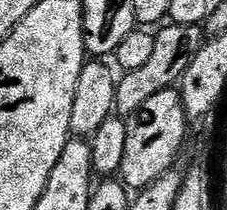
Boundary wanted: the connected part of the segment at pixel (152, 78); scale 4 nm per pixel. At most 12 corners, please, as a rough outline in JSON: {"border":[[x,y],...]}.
{"border":[[168,22],[152,57],[119,77],[116,112],[133,116],[183,80],[206,42],[199,24]]}

